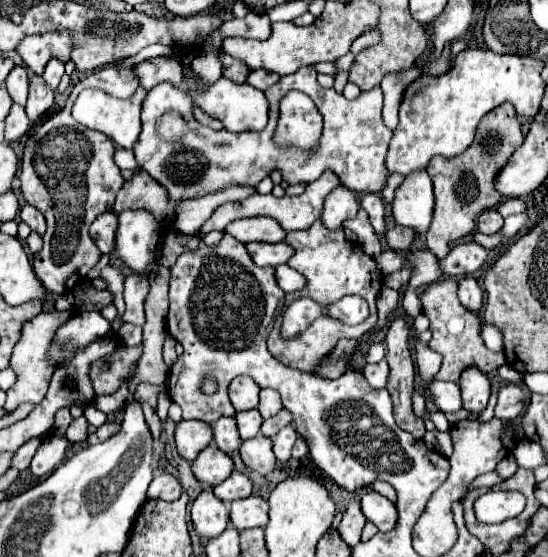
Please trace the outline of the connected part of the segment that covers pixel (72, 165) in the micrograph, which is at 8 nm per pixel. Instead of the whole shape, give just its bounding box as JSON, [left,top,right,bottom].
[20,66,138,294]

